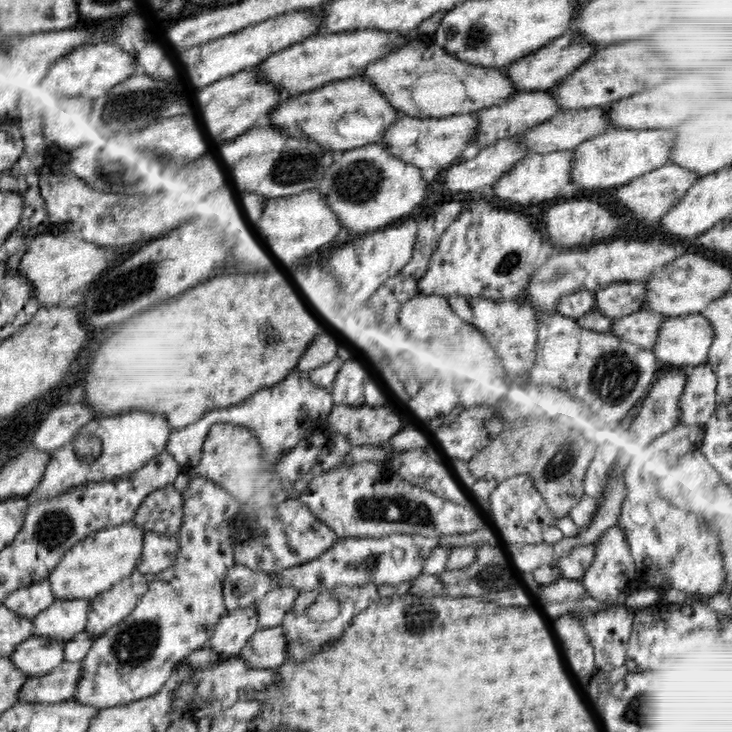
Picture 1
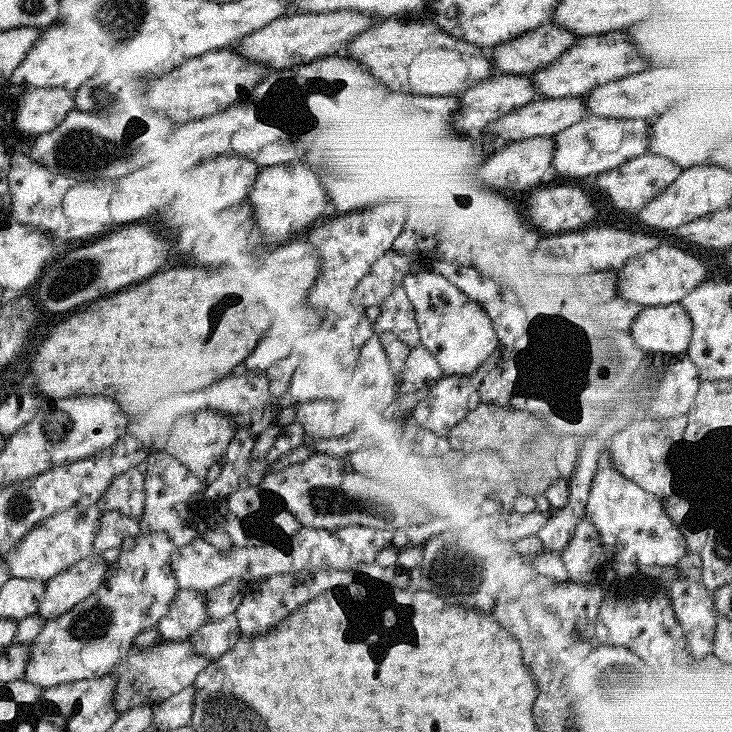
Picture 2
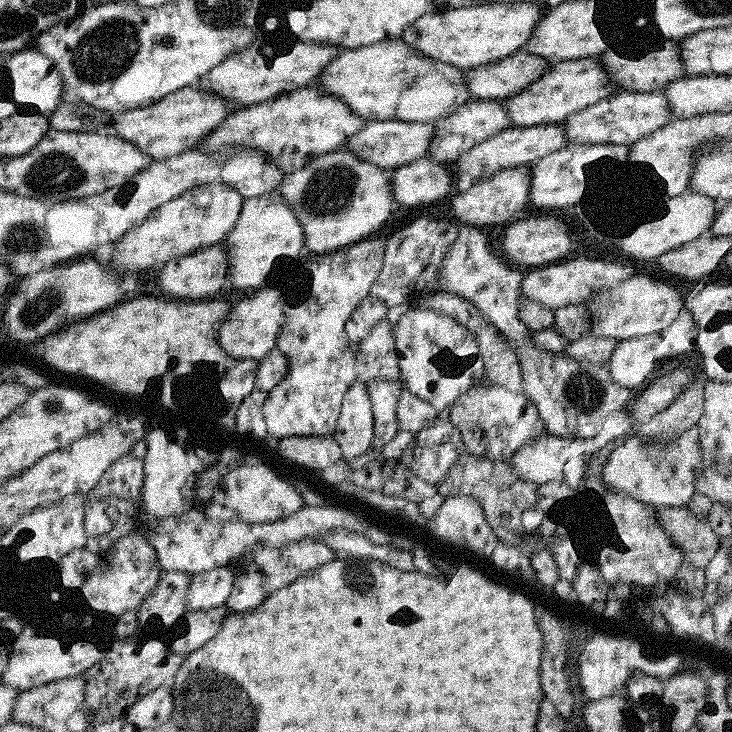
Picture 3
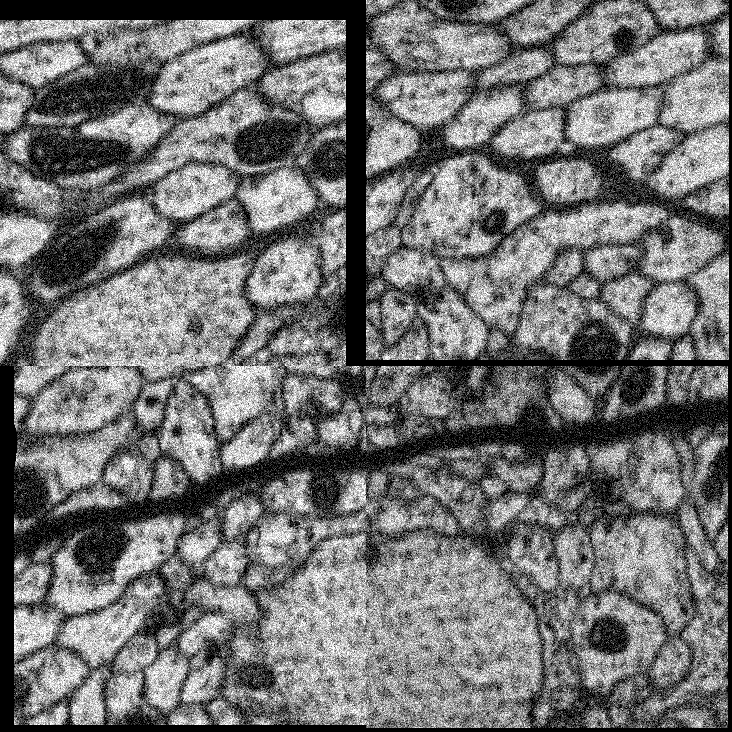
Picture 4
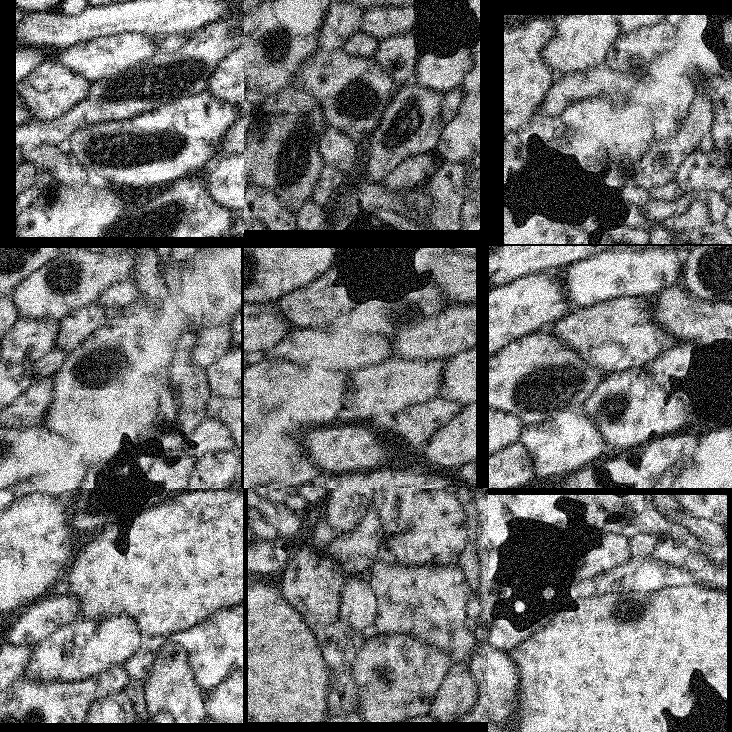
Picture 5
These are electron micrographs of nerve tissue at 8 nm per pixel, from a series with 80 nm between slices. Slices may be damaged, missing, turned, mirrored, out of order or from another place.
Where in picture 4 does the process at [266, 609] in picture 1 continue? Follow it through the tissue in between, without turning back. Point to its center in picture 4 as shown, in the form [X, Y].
[237, 521]

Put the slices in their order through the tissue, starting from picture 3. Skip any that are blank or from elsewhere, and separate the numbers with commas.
3, 2, 1, 4, 5

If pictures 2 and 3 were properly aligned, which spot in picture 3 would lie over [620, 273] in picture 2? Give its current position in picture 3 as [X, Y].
[608, 303]

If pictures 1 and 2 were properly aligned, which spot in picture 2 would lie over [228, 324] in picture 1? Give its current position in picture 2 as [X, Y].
[193, 311]

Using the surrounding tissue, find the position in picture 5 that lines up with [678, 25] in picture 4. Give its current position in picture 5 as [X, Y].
[449, 302]

